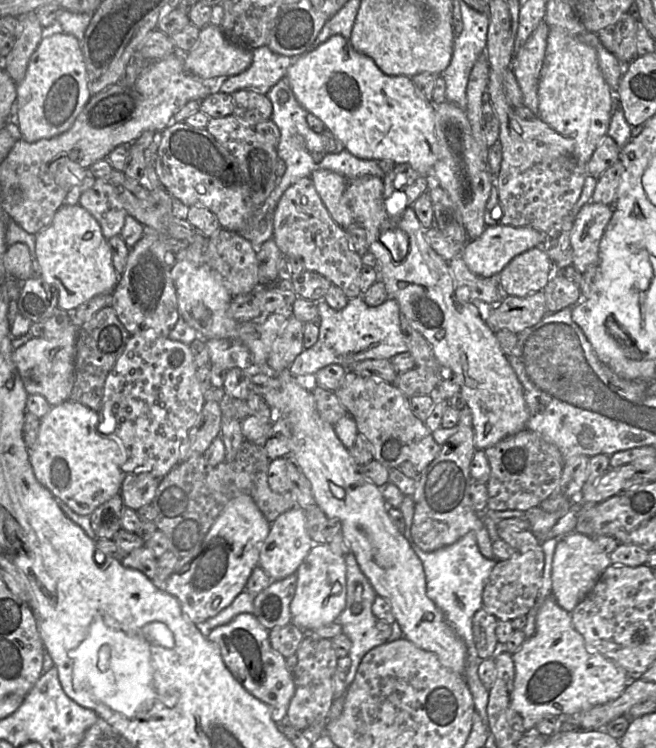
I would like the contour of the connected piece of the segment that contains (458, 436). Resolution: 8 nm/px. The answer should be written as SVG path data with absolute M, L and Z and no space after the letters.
M465 406L460 411L457 432L442 445L439 454L416 481L412 495L414 516L411 535L415 544L425 552L433 552L451 545L466 533L474 531L481 554L488 559L495 558L482 515L474 510L470 497L470 464L477 450L474 434L471 411Z

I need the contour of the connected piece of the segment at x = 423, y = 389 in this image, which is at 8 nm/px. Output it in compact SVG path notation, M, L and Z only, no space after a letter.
M414 367L403 373L398 373L394 384L408 398L431 395L440 382L439 375L426 367Z

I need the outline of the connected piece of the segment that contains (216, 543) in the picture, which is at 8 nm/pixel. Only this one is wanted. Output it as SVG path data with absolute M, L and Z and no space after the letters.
M251 496L235 497L223 509L199 548L179 559L164 590L178 599L183 612L196 625L214 617L246 589L253 569L259 566L260 550L270 527L271 523Z

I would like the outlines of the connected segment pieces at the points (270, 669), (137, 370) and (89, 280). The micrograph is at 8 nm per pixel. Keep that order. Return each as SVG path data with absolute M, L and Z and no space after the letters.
M241 613L229 623L212 629L207 638L219 646L222 659L234 678L267 705L272 720L277 725L284 723L295 685L292 673L286 668L286 658L270 644L269 630L252 613Z
M131 335L123 353L109 372L98 412L98 431L108 438L119 439L127 451L122 471L149 473L163 478L180 462L181 447L198 421L205 403L204 393L196 376L197 367L189 345L169 338L147 339Z
M63 204L51 223L35 235L40 278L58 292L57 308L73 312L96 295L112 293L119 276L112 262L107 239L96 219L79 204Z

